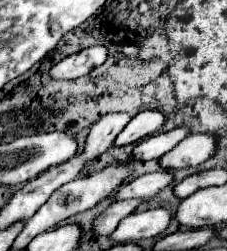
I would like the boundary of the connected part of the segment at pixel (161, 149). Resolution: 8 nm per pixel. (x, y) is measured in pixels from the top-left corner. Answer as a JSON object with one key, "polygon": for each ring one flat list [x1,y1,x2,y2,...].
{"polygon":[[175,128,171,132,147,136,141,142,137,142,137,146,133,148,131,158,133,160,159,160,167,150,171,150,173,146,177,146,187,134,189,134,189,130]]}

